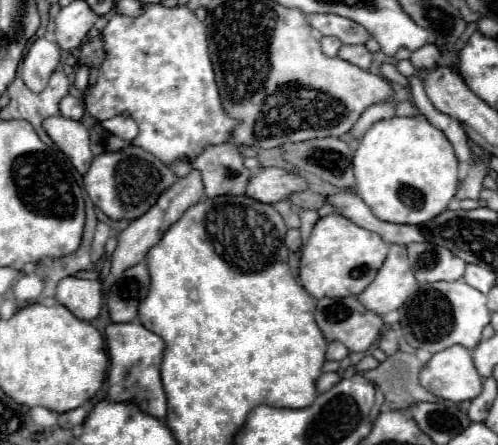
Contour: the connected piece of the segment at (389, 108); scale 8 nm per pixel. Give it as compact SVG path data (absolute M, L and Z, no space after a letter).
M377 103L377 105L371 105L361 117L359 121L355 123L355 127L349 131L349 135L353 139L361 139L363 133L377 121L381 119L391 119L395 117L395 103Z

